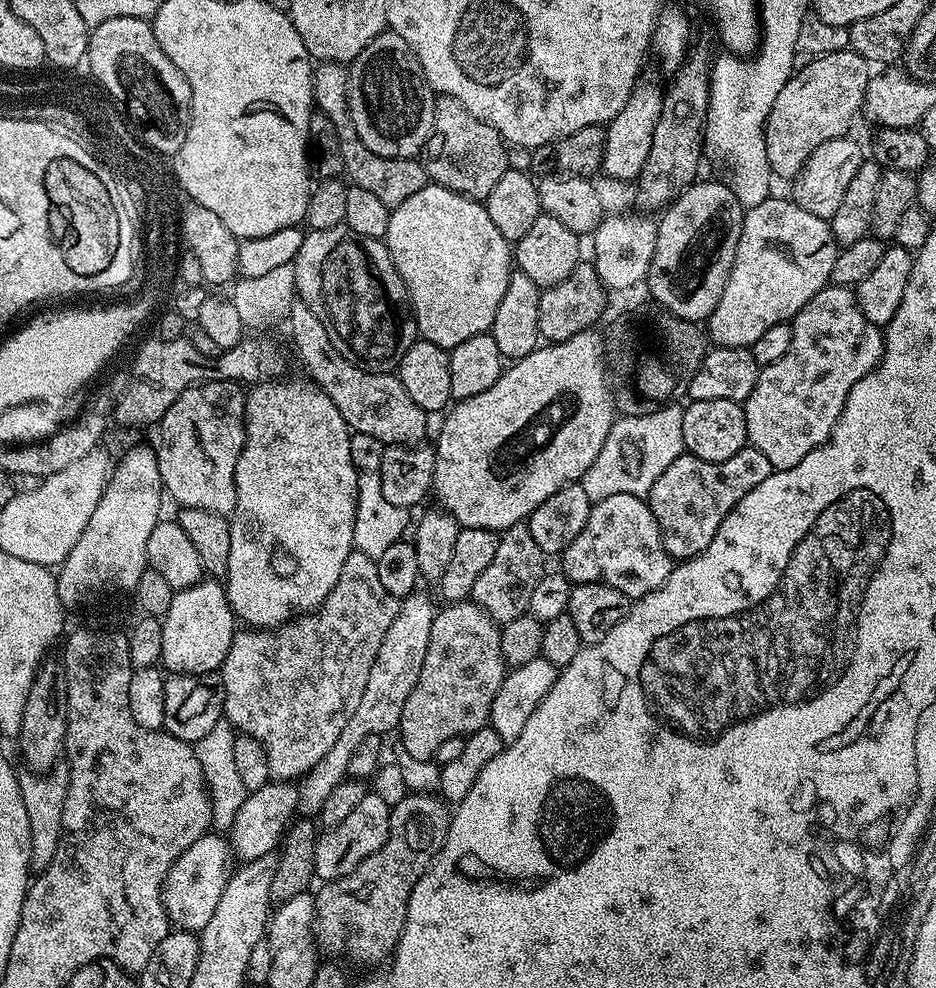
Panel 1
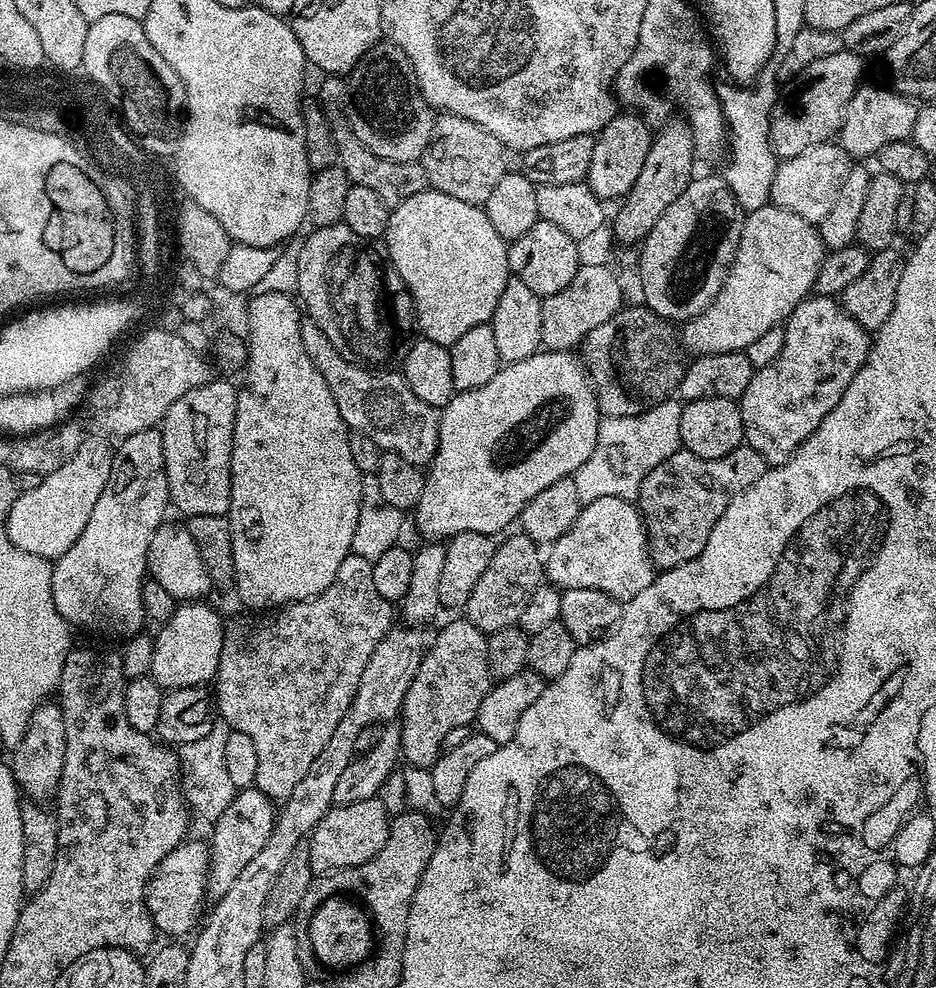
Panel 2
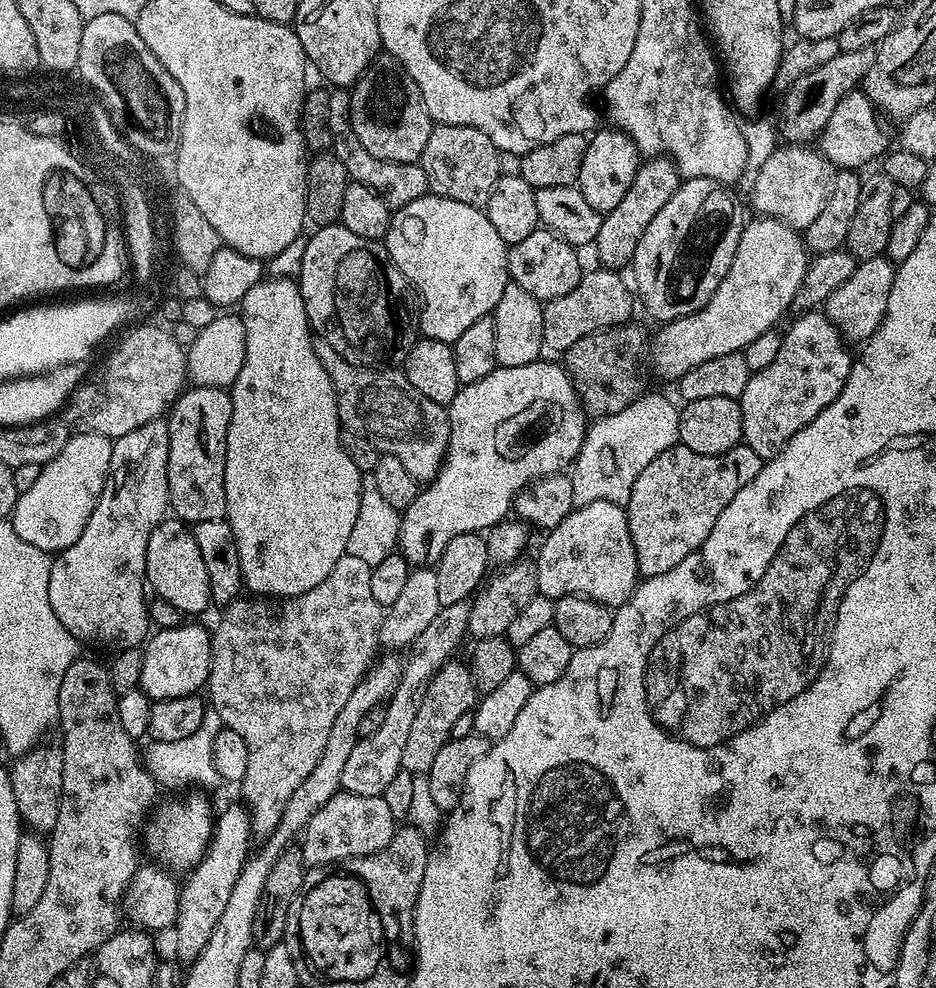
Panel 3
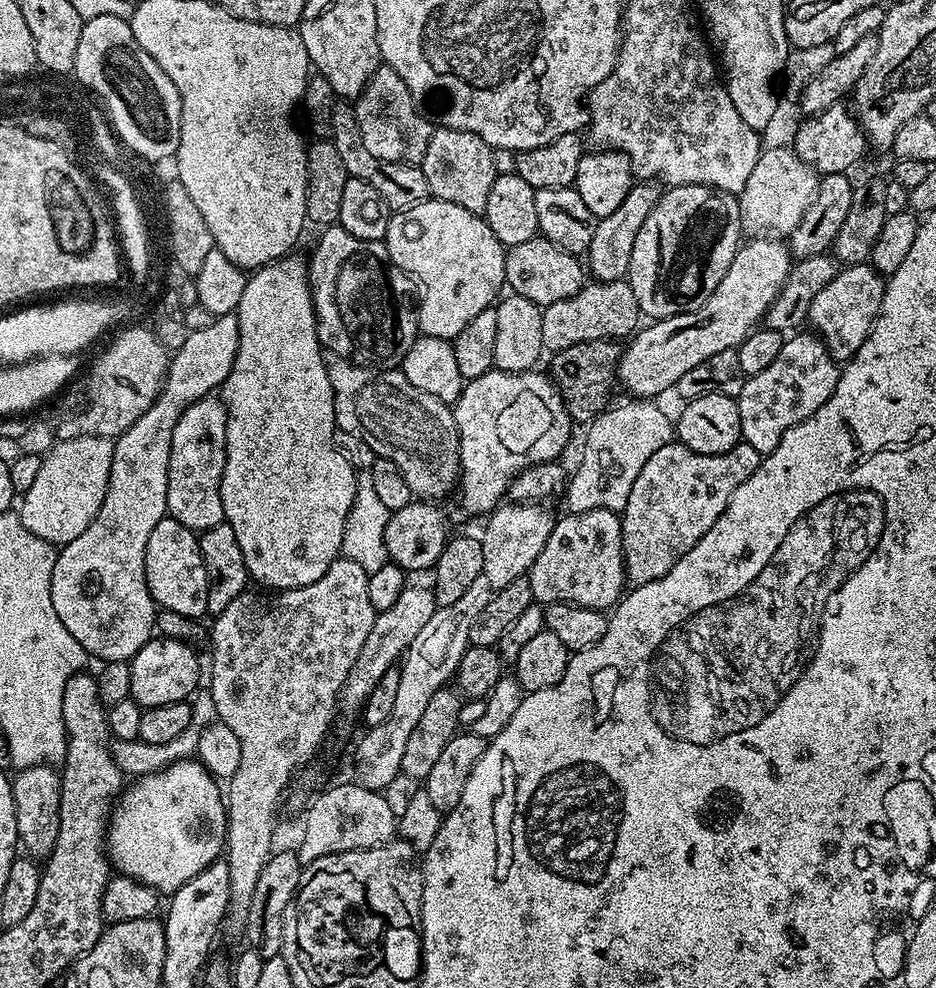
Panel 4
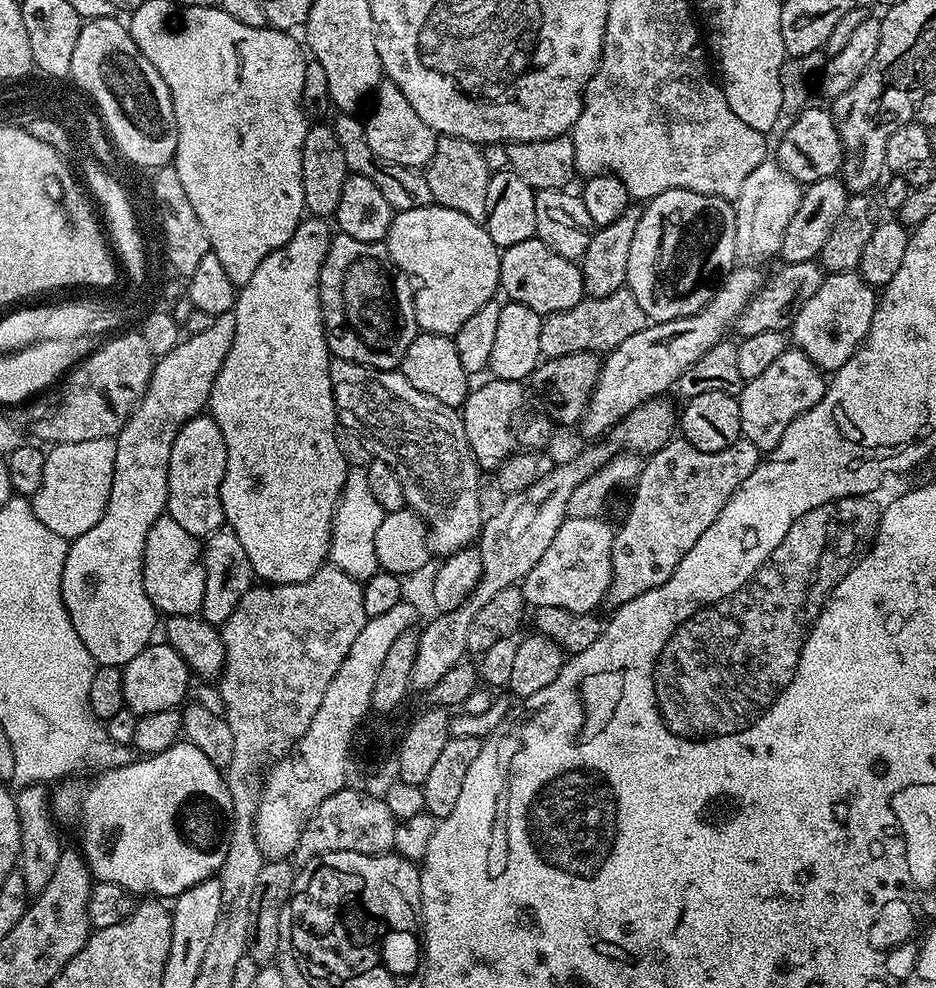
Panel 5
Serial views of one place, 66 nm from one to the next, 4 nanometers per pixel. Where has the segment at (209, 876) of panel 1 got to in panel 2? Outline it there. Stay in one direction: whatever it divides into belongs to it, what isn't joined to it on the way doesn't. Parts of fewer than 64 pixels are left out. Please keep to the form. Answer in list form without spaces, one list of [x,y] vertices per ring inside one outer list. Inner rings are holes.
[[[185,839],[173,852],[166,854],[166,858],[162,858],[162,862],[148,879],[148,888],[144,892],[144,901],[157,933],[164,935],[165,932],[168,938],[184,938],[180,936],[186,935],[192,927],[195,929],[201,923],[205,911],[209,845],[205,841],[203,844],[200,840],[192,839]]]

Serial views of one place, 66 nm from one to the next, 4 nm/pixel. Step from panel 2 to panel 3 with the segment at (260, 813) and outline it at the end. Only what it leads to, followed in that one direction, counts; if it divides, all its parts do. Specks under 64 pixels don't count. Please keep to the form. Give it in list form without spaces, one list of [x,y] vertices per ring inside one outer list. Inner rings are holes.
[[[243,807],[240,808],[228,808],[221,816],[219,813],[215,817],[208,848],[196,867],[187,873],[188,882],[184,882],[181,887],[180,905],[174,925],[177,956],[175,959],[181,965],[191,965],[210,940],[218,918],[222,918],[222,910],[226,910],[226,902],[230,902],[230,890],[234,890],[234,882],[238,882],[238,874],[248,861],[248,843],[254,840],[254,833],[249,813]]]

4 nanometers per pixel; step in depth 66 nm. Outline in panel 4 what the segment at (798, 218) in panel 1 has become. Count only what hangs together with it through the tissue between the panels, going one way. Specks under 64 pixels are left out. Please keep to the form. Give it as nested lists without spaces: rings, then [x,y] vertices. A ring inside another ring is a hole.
[[[752,238],[749,241],[737,248],[734,262],[730,262],[730,270],[726,270],[726,278],[718,282],[718,290],[714,290],[698,310],[649,323],[649,328],[641,327],[623,345],[616,371],[621,389],[624,387],[636,398],[660,398],[656,396],[667,388],[668,391],[675,389],[678,378],[706,362],[710,354],[737,349],[756,331],[788,280],[794,257],[783,239]]]

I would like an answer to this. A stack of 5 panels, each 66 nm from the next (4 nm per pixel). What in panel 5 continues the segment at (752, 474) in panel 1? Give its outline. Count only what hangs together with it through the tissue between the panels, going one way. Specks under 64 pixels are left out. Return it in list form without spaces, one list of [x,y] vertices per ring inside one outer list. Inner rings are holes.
[[[673,438],[661,446],[657,452],[651,453],[648,460],[643,461],[638,475],[634,481],[632,492],[632,505],[624,516],[624,525],[615,529],[612,538],[612,577],[608,587],[607,603],[619,606],[638,598],[638,594],[646,594],[646,590],[654,590],[662,586],[672,577],[678,562],[686,558],[690,546],[706,534],[706,526],[722,514],[722,506],[730,502],[734,490],[754,474],[759,466],[762,453],[754,446],[754,442],[743,438],[736,440],[726,450],[698,450],[683,438]]]

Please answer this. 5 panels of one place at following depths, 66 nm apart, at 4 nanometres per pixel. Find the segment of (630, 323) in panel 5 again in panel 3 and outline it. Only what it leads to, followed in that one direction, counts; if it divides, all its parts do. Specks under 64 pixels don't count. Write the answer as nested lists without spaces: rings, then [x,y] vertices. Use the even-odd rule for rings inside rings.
[[[596,266],[593,272],[585,271],[581,275],[578,286],[574,286],[570,294],[562,294],[562,298],[554,298],[544,304],[542,338],[549,353],[563,354],[567,348],[574,346],[574,342],[578,342],[578,338],[586,334],[626,324],[633,319],[634,292],[629,281],[625,277],[624,281],[620,276],[623,275],[619,271]]]

